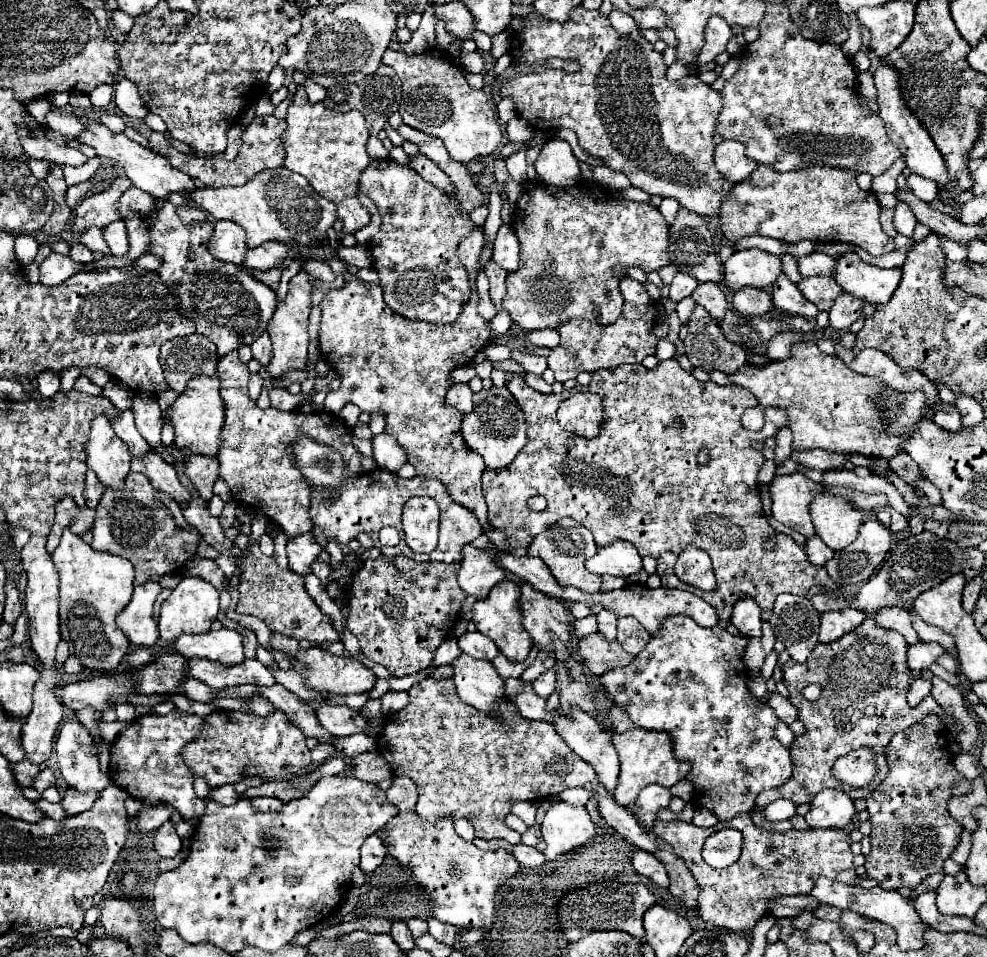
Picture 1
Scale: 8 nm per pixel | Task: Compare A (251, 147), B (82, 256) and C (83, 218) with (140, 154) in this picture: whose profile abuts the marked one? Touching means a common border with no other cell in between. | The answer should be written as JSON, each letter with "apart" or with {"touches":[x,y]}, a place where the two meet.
{"A":{"touches":[170,162]},"B":"apart","C":{"touches":[129,179]}}

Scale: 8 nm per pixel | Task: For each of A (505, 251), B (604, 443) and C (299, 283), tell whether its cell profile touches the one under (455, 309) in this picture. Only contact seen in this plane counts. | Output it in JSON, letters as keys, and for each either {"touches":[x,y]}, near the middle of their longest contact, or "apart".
{"A":"apart","B":"apart","C":"apart"}

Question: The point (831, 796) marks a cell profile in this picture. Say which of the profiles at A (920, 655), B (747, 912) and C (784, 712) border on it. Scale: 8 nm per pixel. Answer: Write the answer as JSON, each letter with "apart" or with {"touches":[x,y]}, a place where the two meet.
{"A":"apart","B":{"touches":[827,828]},"C":"apart"}

